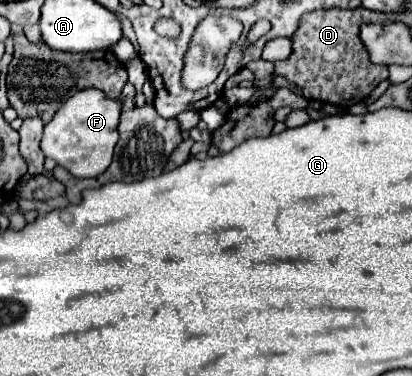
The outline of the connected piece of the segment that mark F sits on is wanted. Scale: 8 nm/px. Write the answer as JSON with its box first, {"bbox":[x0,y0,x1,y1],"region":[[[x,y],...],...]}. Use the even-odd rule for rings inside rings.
{"bbox":[40,82,135,177],"region":[[[129,82],[126,83],[118,99],[108,99],[98,89],[84,89],[74,93],[74,97],[70,97],[62,105],[62,109],[58,109],[58,113],[52,117],[52,121],[44,127],[40,143],[42,153],[54,159],[64,169],[68,169],[74,177],[96,177],[104,173],[104,169],[112,163],[114,145],[118,141],[118,121],[122,105],[128,97],[134,97],[135,94],[135,89]]]}

